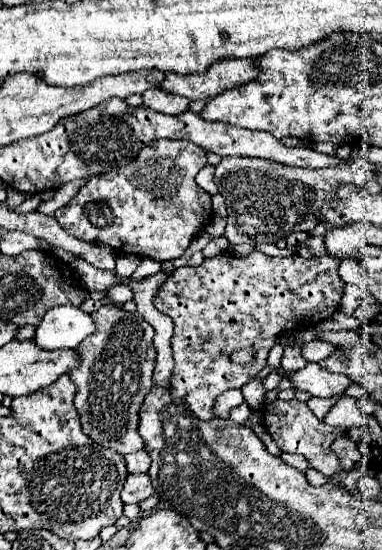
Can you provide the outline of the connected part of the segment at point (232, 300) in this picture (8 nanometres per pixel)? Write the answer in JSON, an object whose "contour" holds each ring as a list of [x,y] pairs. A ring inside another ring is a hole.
{"contour":[[[226,251],[212,259],[204,259],[198,267],[184,265],[176,269],[154,295],[154,307],[174,321],[174,371],[170,375],[168,389],[172,397],[186,401],[200,419],[212,419],[216,397],[228,389],[240,389],[244,383],[254,379],[266,367],[268,351],[276,345],[276,339],[280,339],[282,333],[292,333],[294,329],[302,331],[306,325],[314,327],[338,311],[344,289],[338,265],[340,261],[336,257],[268,257],[260,251],[254,251],[248,257],[238,257]],[[240,349],[252,349],[254,359],[246,365],[234,363],[230,355]]]}

